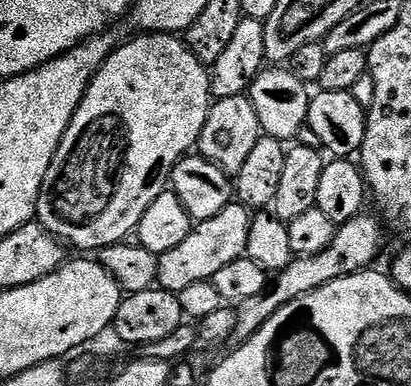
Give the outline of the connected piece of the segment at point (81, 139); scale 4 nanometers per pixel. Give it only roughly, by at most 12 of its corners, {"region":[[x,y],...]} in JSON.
{"region":[[184,39],[114,47],[59,142],[36,223],[128,241],[211,103]]}

